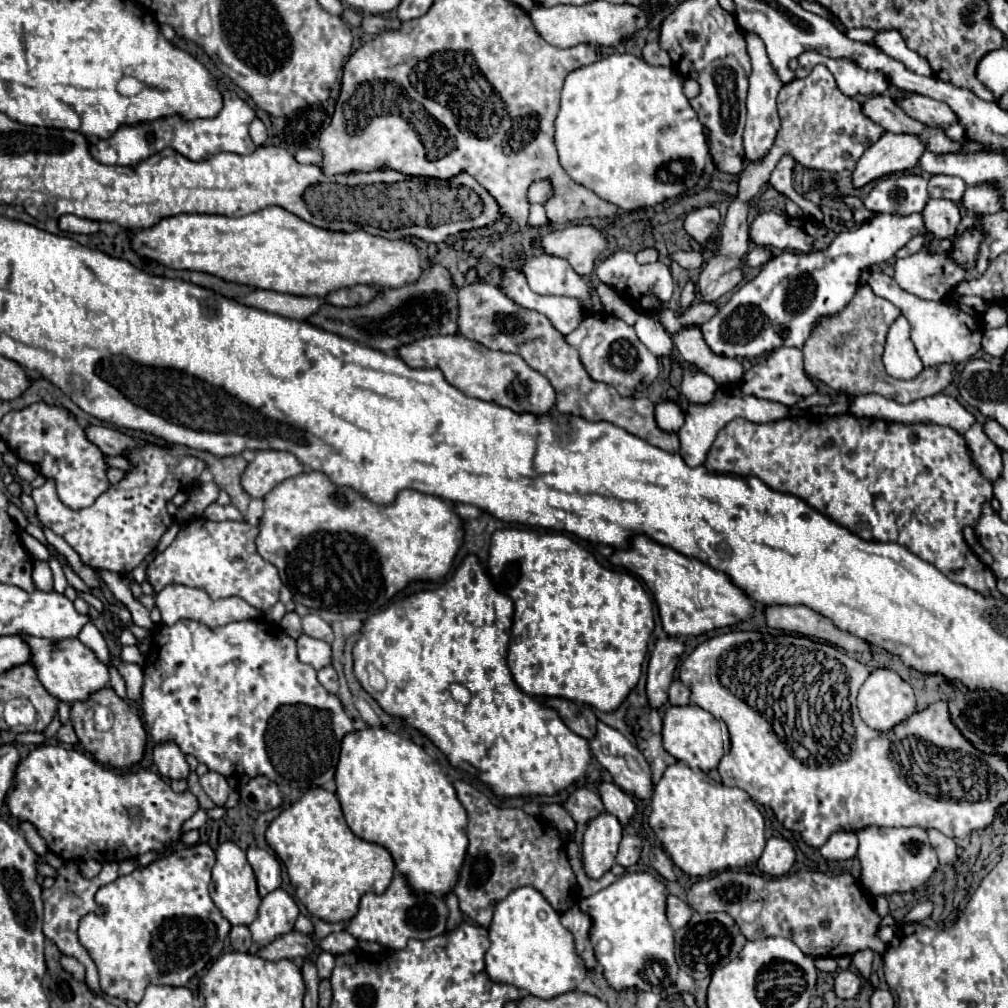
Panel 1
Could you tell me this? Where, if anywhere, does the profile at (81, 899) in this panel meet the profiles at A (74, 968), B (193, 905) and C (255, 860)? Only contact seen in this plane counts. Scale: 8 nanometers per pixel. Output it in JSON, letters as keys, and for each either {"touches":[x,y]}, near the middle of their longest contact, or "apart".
{"A":{"touches":[78,961]},"B":{"touches":[87,951]},"C":"apart"}

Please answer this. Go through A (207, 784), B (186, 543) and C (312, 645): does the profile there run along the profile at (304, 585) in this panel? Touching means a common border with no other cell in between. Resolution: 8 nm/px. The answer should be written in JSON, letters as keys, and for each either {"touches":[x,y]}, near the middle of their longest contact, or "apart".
{"A":"apart","B":{"touches":[265,559]},"C":"apart"}

